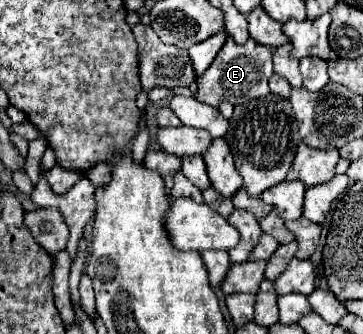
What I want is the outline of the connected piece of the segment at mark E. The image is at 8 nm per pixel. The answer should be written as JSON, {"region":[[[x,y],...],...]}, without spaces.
{"region":[[[228,36],[226,44],[214,58],[212,66],[204,72],[204,76],[200,80],[196,80],[198,92],[194,96],[200,102],[206,102],[210,106],[218,106],[222,102],[246,104],[248,100],[256,100],[270,92],[270,88],[268,88],[270,76],[272,76],[272,48],[270,46],[260,46],[254,40],[248,40],[246,44],[238,46]]]}

